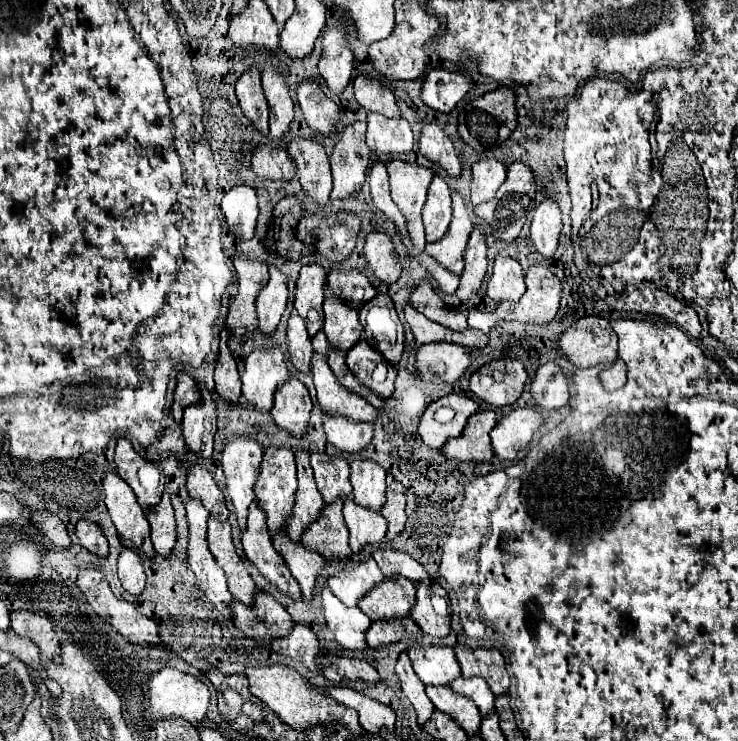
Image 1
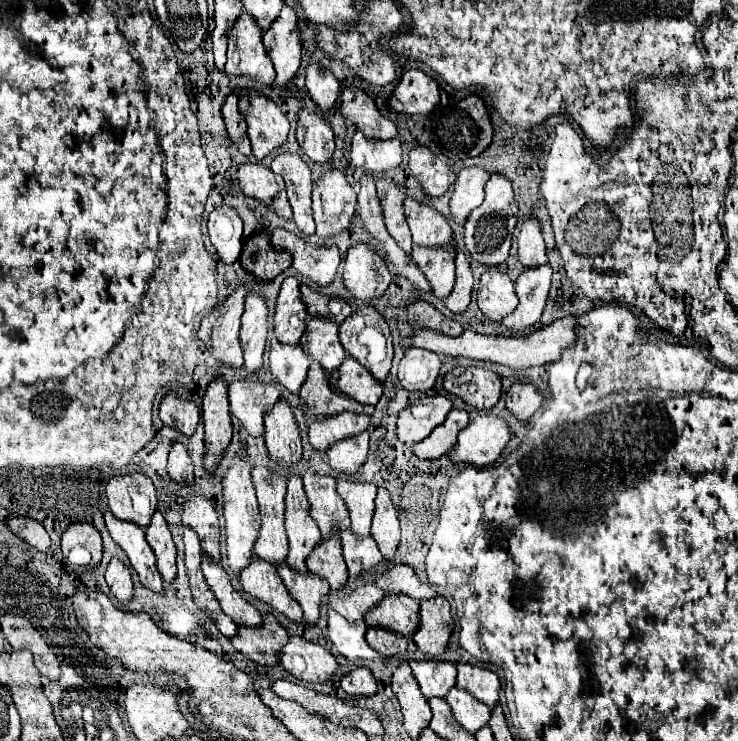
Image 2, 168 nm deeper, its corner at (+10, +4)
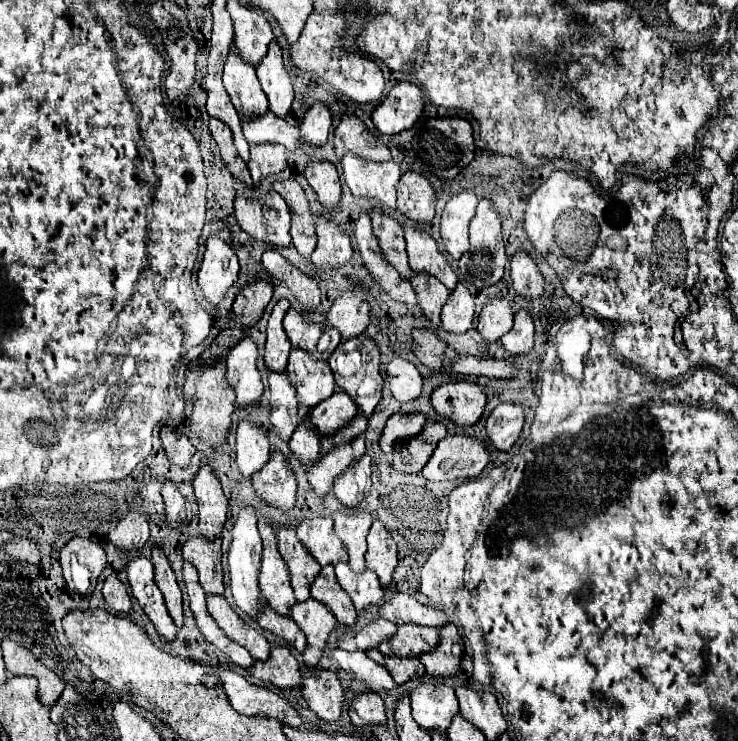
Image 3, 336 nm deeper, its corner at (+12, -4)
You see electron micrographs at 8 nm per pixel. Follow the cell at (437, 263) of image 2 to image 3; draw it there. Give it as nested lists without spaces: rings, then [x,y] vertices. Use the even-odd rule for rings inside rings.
[[[412,275],[410,283],[416,291],[422,313],[432,321],[434,327],[440,327],[440,311],[450,291],[438,279],[432,279],[430,275]]]

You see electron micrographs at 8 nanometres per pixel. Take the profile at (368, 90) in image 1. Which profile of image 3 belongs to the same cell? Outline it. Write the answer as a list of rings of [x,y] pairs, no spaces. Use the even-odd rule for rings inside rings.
[[[344,115],[340,125],[334,131],[334,149],[338,161],[342,161],[344,153],[354,153],[360,159],[368,161],[390,161],[390,149],[356,117],[356,115]]]

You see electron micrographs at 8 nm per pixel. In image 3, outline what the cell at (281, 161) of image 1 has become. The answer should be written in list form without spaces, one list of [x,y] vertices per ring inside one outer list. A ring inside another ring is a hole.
[[[238,197],[234,201],[236,221],[242,231],[262,243],[272,243],[276,247],[290,245],[290,213],[284,209],[274,209],[270,203],[246,201]]]

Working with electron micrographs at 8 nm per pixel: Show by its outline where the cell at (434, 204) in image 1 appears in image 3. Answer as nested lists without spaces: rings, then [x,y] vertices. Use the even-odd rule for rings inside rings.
[[[406,227],[406,243],[408,243],[408,263],[414,273],[426,273],[442,281],[450,291],[456,289],[458,277],[452,271],[446,257],[438,251],[436,241],[420,229]]]

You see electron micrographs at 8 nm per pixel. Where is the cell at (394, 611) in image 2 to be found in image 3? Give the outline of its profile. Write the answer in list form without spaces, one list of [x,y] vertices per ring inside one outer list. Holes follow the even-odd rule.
[[[398,627],[398,635],[380,643],[384,655],[394,657],[420,657],[422,653],[432,651],[440,641],[440,633],[432,627]]]

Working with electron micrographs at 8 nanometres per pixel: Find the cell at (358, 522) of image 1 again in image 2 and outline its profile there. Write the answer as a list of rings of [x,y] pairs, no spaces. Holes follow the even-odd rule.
[[[344,529],[340,533],[340,539],[342,539],[342,551],[348,565],[348,573],[352,577],[358,577],[364,571],[372,571],[372,567],[382,561],[380,549],[372,535],[356,537],[350,529]]]

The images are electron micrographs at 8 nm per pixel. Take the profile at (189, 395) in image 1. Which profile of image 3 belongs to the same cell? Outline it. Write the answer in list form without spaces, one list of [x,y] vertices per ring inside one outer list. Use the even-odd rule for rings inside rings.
[[[162,427],[160,431],[160,439],[162,439],[162,447],[166,451],[166,457],[180,469],[188,469],[190,459],[194,455],[194,445],[190,443],[190,439],[186,435],[176,435],[174,431],[170,431],[168,427]]]

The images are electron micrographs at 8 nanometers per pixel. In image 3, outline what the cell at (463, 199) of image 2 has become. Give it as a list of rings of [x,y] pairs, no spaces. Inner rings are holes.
[[[460,191],[446,203],[440,221],[440,237],[446,253],[458,261],[468,251],[468,223],[474,217],[478,197],[472,191]]]

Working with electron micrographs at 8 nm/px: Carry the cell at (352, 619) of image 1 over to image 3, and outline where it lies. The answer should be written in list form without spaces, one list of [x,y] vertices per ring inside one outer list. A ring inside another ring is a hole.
[[[334,649],[334,659],[338,661],[338,665],[352,677],[358,681],[364,681],[370,689],[376,691],[390,691],[396,687],[392,675],[388,675],[388,671],[384,671],[384,667],[380,667],[378,663],[372,663],[372,659],[368,659],[366,653],[362,651],[342,651],[342,649]]]

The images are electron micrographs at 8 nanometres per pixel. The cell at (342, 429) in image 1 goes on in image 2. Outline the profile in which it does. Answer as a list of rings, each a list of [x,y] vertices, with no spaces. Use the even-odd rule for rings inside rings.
[[[368,431],[332,443],[326,449],[326,455],[328,455],[332,469],[346,473],[346,475],[356,473],[368,455]]]

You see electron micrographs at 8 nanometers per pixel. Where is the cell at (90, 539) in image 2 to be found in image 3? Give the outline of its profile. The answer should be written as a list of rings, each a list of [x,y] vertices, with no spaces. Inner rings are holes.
[[[74,537],[70,539],[62,551],[60,551],[60,563],[62,569],[70,569],[70,559],[76,559],[80,565],[84,565],[90,571],[90,581],[92,587],[96,585],[98,575],[102,573],[102,569],[106,567],[106,553],[102,549],[100,543],[90,541],[90,539],[82,539],[82,537]]]

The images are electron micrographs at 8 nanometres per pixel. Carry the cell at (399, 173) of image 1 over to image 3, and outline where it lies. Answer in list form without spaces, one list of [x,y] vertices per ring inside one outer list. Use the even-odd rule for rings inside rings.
[[[374,211],[370,217],[372,217],[372,231],[374,231],[374,237],[378,239],[380,251],[384,253],[388,263],[398,271],[398,275],[408,281],[412,277],[412,269],[408,267],[402,227],[384,213]]]

